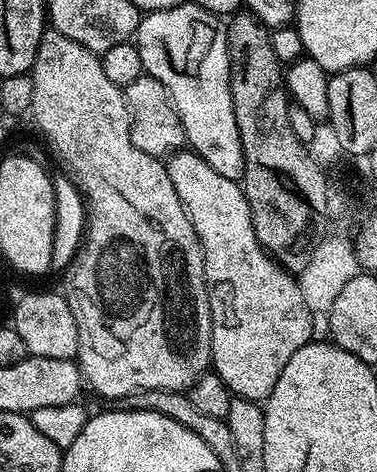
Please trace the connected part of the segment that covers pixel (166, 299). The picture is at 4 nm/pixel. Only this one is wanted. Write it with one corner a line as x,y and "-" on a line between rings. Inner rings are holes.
52,28
44,29
43,39
37,48
35,62
29,71
33,80
33,104
29,111
30,117
35,117
41,133
47,137
46,145
64,162
70,177
78,191
85,199
86,225
85,237
82,239
81,249
75,255
74,261
62,275
63,287
61,293
67,299
69,308
73,312
73,320
77,320
79,329
79,353
77,365
83,381
92,386
103,398
128,398
141,390
181,390
190,391
195,382
211,366
211,305
207,299
207,278
203,275
203,249
199,243
197,232
189,220
187,210
177,196
177,188
173,188
173,180
169,180
166,165
160,159
141,152
131,142
131,114
127,111
127,100
124,91
113,80
105,77
105,68
99,63
100,55
92,50
86,50
77,40
69,40
69,36
61,36

